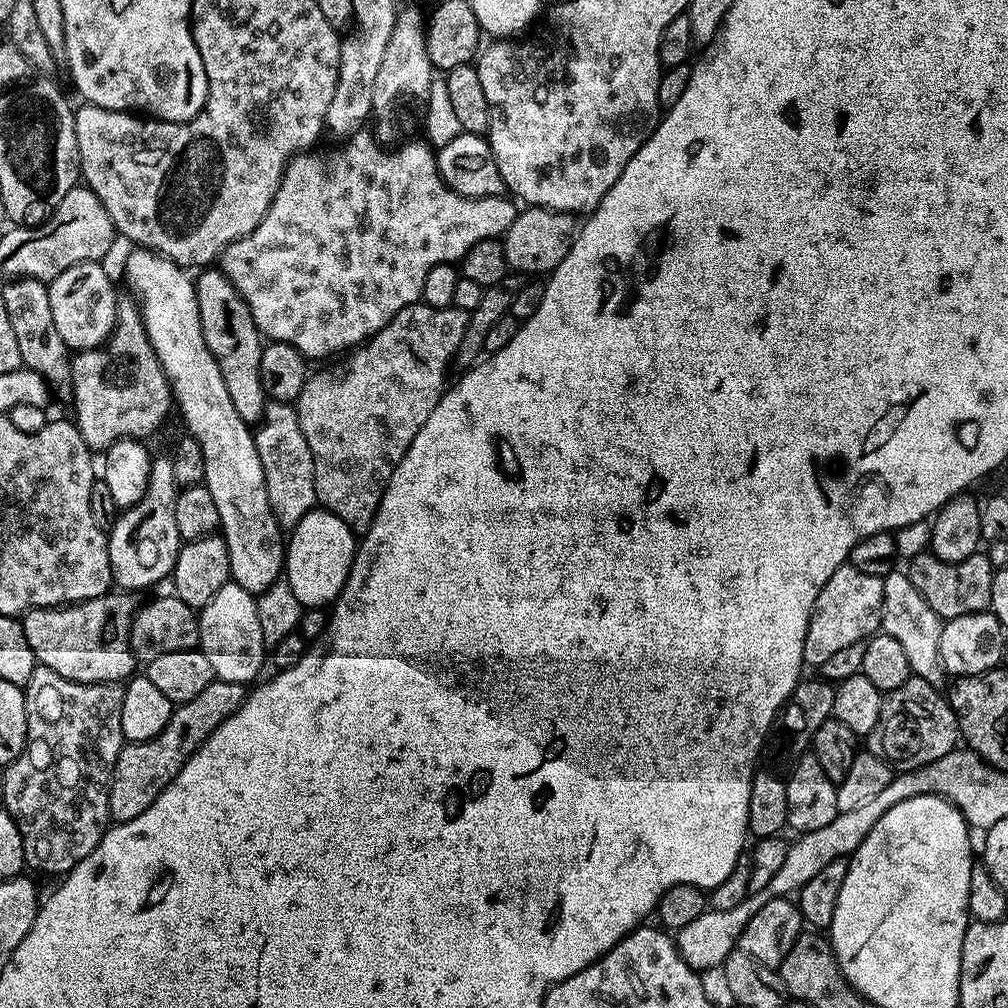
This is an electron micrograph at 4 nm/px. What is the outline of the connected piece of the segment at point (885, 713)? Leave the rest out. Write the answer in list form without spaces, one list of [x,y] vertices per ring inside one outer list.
[[[911,675],[898,690],[887,693],[878,726],[874,726],[866,738],[867,751],[900,772],[913,772],[915,768],[938,762],[938,758],[946,758],[946,754],[955,752],[962,740],[960,723],[949,697],[940,691],[937,685]]]

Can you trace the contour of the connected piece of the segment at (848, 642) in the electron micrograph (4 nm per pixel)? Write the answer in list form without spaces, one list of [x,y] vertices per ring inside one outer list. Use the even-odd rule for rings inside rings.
[[[847,563],[834,574],[830,582],[818,590],[818,598],[812,607],[810,622],[806,630],[804,643],[804,663],[819,666],[832,657],[837,650],[867,641],[881,631],[882,606],[884,605],[884,577],[874,574],[862,574],[853,564]]]

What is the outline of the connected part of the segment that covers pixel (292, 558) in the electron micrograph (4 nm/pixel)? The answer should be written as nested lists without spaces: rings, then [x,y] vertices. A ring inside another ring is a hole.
[[[312,509],[296,524],[286,546],[284,574],[305,609],[326,608],[335,603],[352,569],[357,547],[352,528],[328,509]]]

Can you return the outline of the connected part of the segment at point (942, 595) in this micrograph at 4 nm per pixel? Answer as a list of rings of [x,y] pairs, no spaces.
[[[927,550],[908,560],[906,571],[910,582],[914,582],[914,590],[926,598],[930,610],[934,610],[934,614],[938,614],[943,621],[991,609],[994,569],[990,558],[983,551],[976,552],[962,562],[942,562],[942,558]]]

